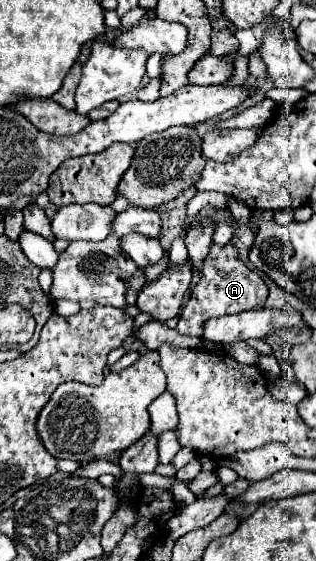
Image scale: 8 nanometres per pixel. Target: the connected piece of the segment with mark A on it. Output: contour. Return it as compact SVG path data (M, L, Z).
M212 245L210 253L204 261L202 273L200 273L200 281L196 283L196 287L190 293L190 299L186 301L178 325L176 329L182 335L190 335L190 337L202 337L202 327L204 321L210 317L222 317L222 315L230 315L230 313L242 313L242 311L250 311L256 309L260 305L264 305L268 297L268 287L262 281L262 277L248 269L238 255L238 249L234 245Z

